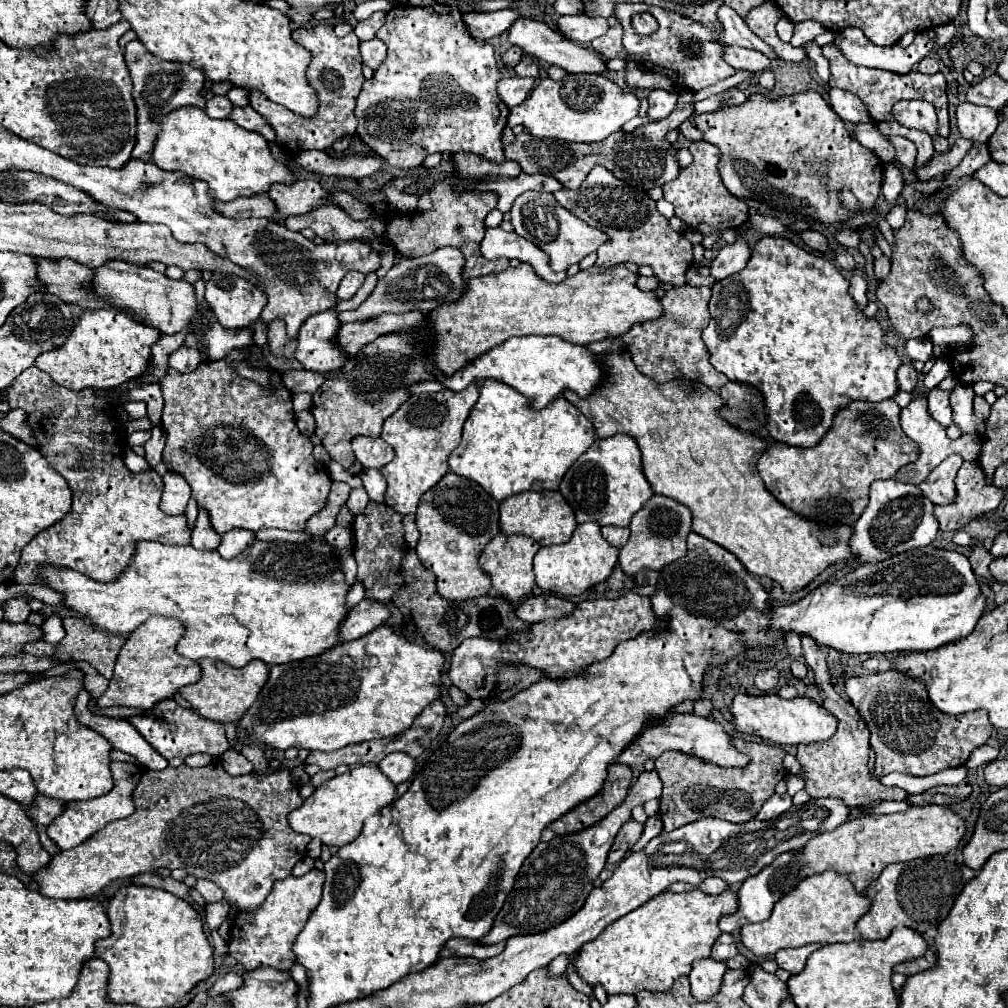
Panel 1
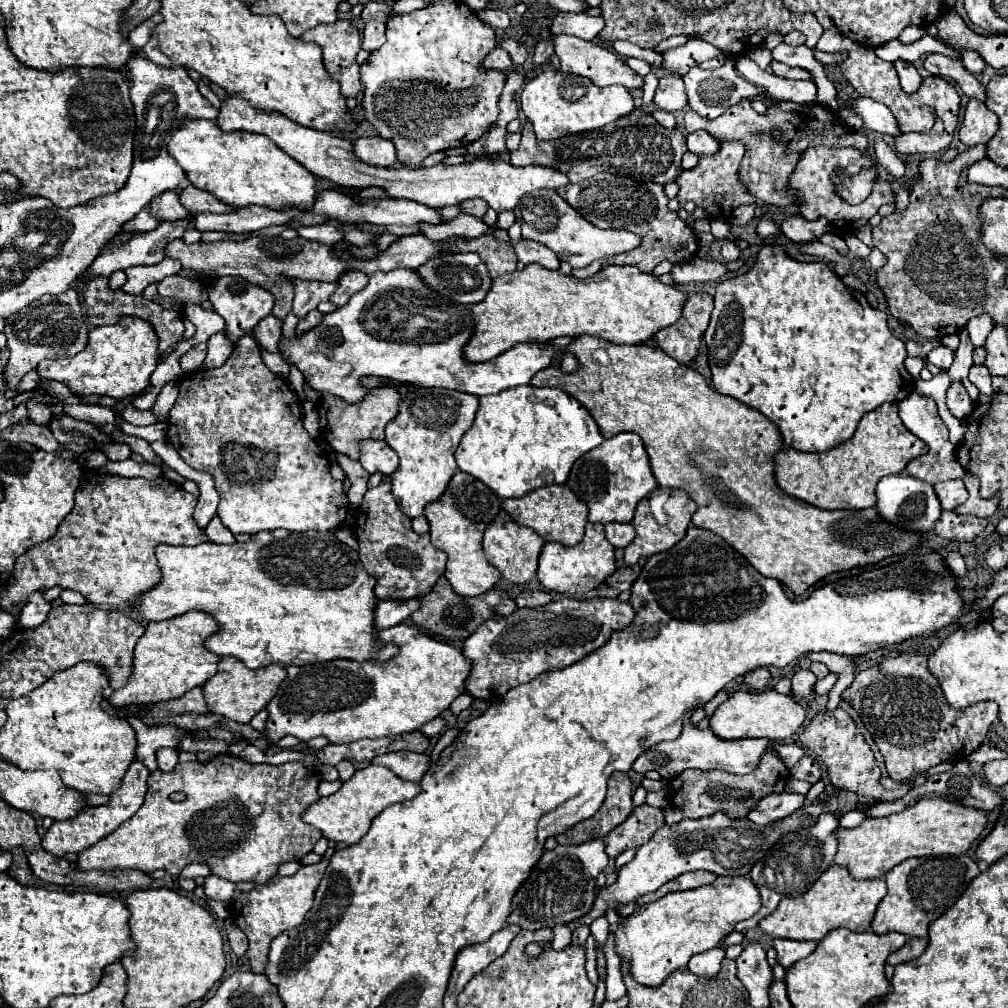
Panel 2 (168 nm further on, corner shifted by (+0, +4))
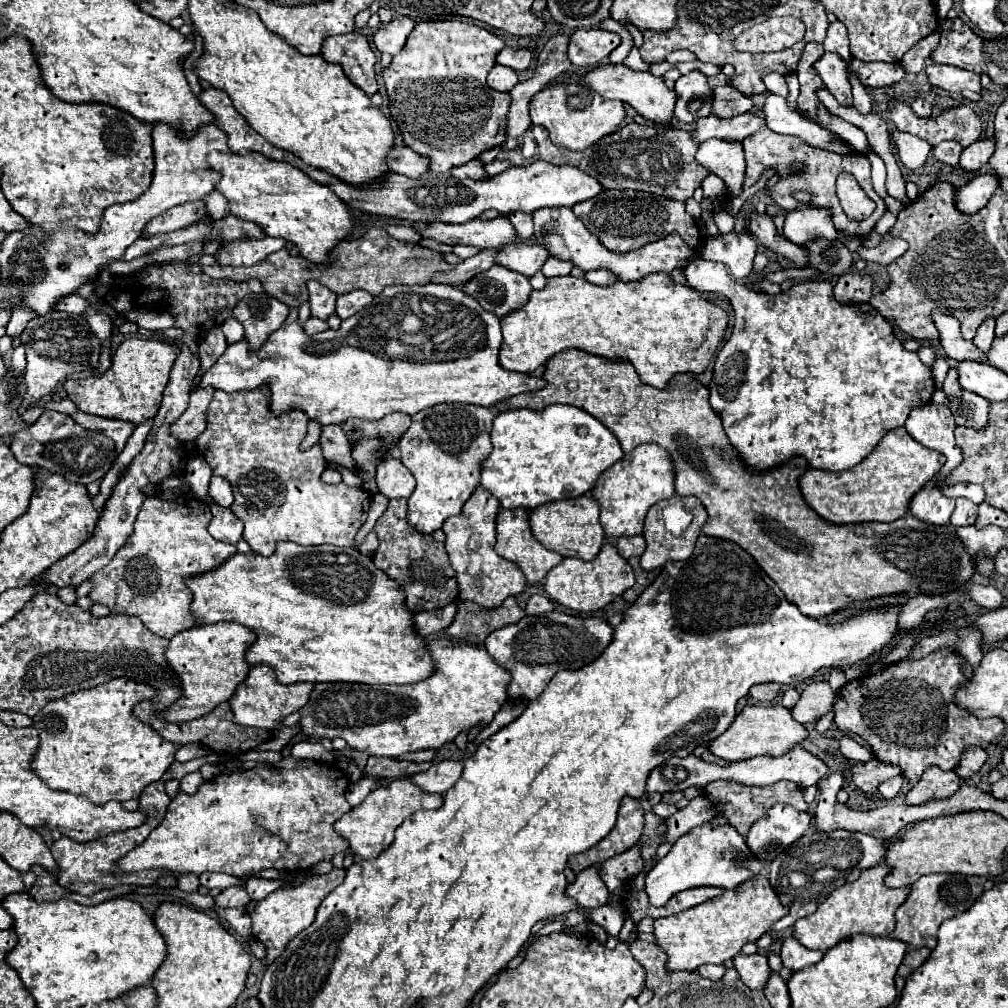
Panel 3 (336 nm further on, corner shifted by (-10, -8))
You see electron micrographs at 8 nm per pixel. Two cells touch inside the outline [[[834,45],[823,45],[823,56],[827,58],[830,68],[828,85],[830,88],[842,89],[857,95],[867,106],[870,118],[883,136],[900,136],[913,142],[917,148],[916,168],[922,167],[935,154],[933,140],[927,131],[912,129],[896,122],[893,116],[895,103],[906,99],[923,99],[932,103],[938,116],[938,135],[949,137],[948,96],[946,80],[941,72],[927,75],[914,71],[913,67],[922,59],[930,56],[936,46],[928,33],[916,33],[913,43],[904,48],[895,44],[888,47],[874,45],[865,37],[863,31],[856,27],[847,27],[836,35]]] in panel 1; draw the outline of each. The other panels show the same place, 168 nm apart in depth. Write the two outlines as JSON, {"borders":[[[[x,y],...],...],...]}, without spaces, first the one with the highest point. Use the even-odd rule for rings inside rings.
{"borders":[[[[847,27],[836,36],[834,45],[838,47],[841,54],[851,63],[873,69],[881,69],[882,71],[890,71],[898,75],[909,74],[915,65],[919,64],[925,57],[930,56],[930,51],[936,46],[936,43],[933,42],[933,39],[926,32],[916,33],[913,43],[907,48],[901,47],[899,44],[888,47],[874,45],[865,37],[863,31],[856,27]]],[[[823,45],[823,56],[827,58],[830,68],[830,78],[828,85],[830,88],[842,89],[857,95],[859,99],[867,106],[870,118],[878,127],[878,131],[883,136],[900,136],[913,142],[917,148],[916,168],[922,167],[925,161],[928,161],[935,154],[933,140],[927,131],[912,129],[896,122],[893,116],[893,107],[895,103],[906,99],[920,100],[923,99],[932,103],[938,116],[938,135],[945,138],[949,137],[949,115],[948,115],[948,96],[946,92],[946,80],[941,72],[927,75],[920,71],[910,71],[909,74],[898,75],[890,71],[873,69],[860,65],[855,65],[841,54],[835,45]]]]}

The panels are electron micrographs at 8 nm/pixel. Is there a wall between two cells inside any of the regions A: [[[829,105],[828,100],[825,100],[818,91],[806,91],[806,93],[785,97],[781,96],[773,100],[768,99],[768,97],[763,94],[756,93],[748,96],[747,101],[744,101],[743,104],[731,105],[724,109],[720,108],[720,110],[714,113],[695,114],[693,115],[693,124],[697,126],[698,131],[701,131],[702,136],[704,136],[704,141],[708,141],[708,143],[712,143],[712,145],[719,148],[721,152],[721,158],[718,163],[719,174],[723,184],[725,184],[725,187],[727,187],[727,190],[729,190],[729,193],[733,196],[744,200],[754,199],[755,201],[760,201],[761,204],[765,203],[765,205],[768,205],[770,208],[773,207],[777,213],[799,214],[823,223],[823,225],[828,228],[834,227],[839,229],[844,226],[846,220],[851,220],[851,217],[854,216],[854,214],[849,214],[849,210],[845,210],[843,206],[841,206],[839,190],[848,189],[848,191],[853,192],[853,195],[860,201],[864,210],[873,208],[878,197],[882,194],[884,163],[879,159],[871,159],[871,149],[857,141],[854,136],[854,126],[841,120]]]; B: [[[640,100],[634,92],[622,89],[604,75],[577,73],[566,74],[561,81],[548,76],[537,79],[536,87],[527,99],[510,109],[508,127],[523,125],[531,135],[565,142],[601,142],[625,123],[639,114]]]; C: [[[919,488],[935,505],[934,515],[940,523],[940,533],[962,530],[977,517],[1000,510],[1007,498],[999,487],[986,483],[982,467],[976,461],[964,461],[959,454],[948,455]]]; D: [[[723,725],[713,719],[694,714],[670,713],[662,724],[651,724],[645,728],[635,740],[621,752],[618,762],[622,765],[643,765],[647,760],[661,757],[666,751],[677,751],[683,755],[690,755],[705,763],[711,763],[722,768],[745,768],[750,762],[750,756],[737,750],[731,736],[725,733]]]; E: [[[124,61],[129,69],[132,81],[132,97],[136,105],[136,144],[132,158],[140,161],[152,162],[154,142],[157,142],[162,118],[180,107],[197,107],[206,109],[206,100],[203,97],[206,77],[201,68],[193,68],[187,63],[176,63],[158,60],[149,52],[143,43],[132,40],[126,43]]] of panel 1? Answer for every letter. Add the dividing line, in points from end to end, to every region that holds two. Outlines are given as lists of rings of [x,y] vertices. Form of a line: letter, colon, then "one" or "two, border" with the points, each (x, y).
A: one
B: one
C: two, border (964, 461), (953, 479), (955, 495), (952, 500), (935, 506)
D: one
E: one

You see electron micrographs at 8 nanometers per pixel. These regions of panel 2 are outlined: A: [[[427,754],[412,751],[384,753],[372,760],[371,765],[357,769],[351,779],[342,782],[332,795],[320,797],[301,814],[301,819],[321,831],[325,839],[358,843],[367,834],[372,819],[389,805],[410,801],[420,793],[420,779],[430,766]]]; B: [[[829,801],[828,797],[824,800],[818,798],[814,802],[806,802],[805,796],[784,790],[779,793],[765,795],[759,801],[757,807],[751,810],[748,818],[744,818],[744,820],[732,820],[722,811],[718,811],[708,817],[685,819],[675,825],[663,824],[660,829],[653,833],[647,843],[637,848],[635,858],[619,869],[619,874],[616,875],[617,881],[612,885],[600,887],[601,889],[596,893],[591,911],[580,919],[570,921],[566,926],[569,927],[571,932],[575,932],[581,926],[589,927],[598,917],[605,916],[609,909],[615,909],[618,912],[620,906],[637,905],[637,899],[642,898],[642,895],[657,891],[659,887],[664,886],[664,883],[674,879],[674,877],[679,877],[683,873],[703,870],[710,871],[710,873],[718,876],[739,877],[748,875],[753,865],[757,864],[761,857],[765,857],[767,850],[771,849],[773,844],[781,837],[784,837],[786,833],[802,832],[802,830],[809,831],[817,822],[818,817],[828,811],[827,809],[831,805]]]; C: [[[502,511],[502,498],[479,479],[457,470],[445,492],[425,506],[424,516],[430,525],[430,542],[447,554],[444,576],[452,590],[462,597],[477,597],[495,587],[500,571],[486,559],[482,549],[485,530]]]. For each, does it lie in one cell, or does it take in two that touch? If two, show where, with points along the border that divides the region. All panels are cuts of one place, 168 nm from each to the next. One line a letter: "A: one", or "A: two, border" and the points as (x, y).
A: two, border (372, 764), (386, 766), (404, 780), (413, 780), (418, 783)
B: two, border (807, 802), (799, 806), (791, 814), (774, 820), (768, 825), (756, 824), (747, 818)
C: one

